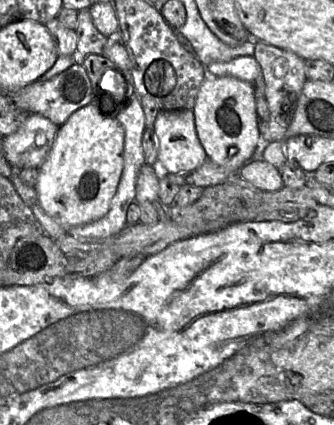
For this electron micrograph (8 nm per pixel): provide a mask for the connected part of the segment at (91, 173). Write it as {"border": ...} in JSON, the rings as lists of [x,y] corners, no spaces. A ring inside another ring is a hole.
{"border":[[[91,102],[59,126],[52,149],[38,169],[37,202],[63,228],[82,225],[103,217],[109,210],[124,166],[125,133],[114,116],[100,112]]]}

